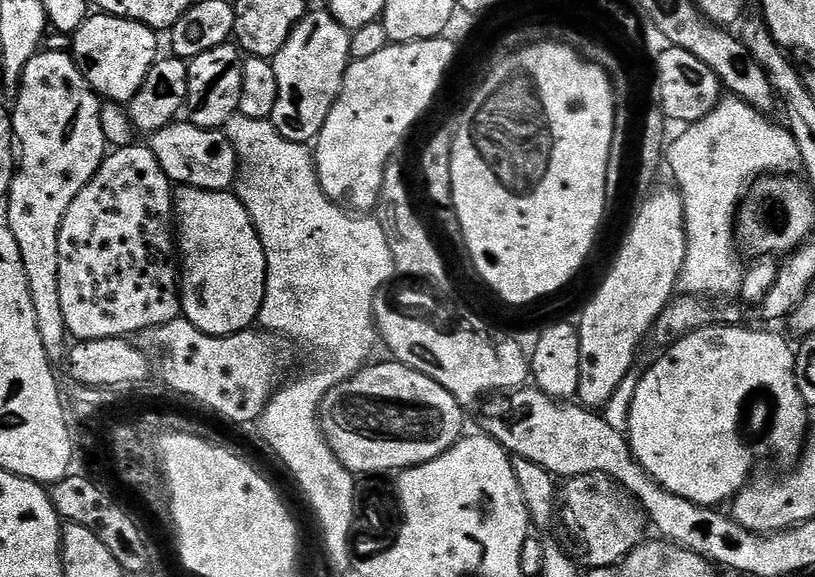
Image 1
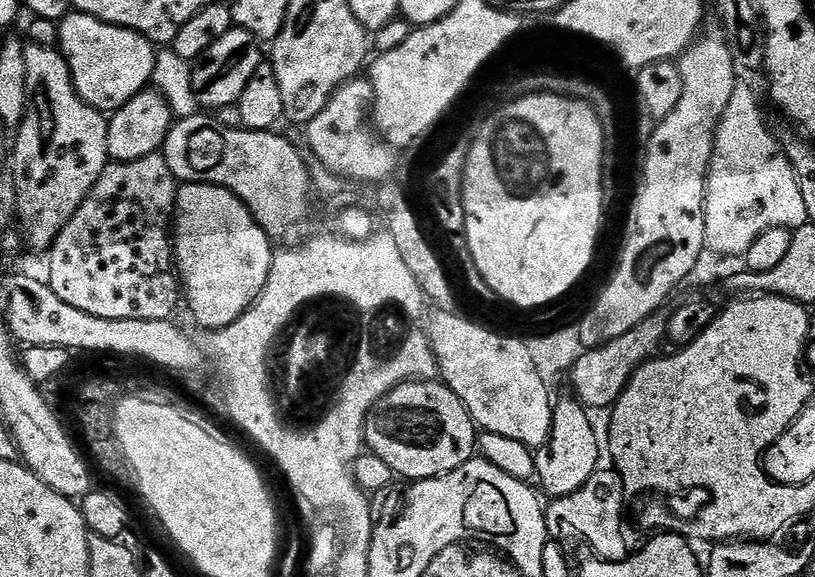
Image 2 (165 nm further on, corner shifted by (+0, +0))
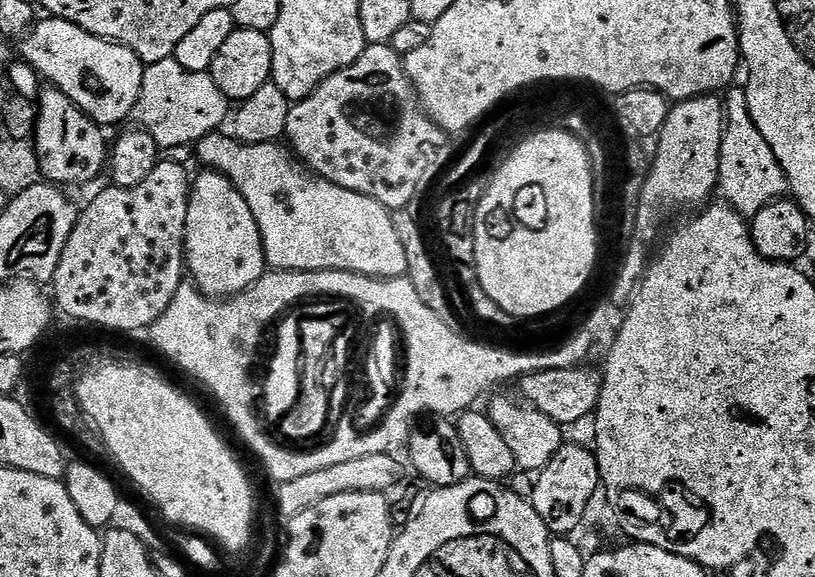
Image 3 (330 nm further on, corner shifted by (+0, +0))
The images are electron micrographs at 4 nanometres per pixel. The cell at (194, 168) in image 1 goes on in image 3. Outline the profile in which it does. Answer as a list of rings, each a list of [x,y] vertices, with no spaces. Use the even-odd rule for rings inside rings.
[[[217,131],[204,136],[194,151],[205,169],[222,173],[242,194],[260,231],[264,259],[273,269],[281,272],[357,272],[377,278],[403,277],[407,273],[406,250],[402,250],[402,238],[398,238],[389,209],[374,202],[374,198],[354,194],[354,190],[323,180],[283,143],[243,144],[231,134],[222,135]]]

